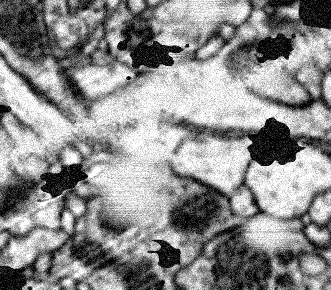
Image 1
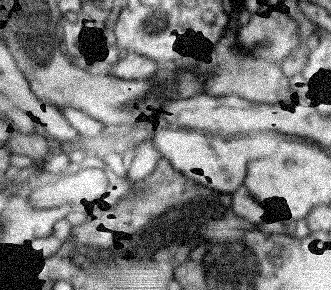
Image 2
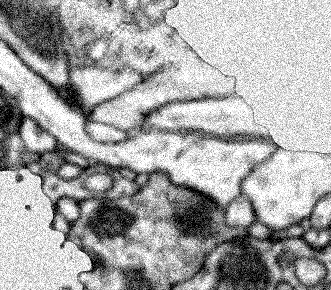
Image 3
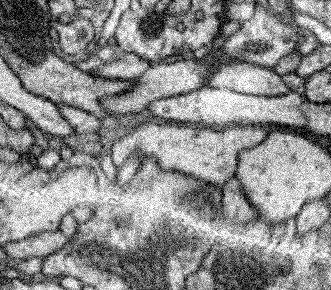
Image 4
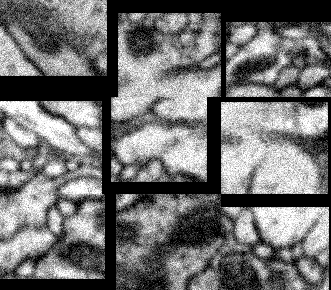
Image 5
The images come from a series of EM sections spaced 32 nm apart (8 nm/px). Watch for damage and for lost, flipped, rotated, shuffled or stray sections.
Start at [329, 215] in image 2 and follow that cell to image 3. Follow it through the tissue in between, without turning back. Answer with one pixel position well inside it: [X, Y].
[327, 209]

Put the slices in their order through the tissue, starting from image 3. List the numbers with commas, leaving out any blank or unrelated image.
3, 1, 5, 4, 2

